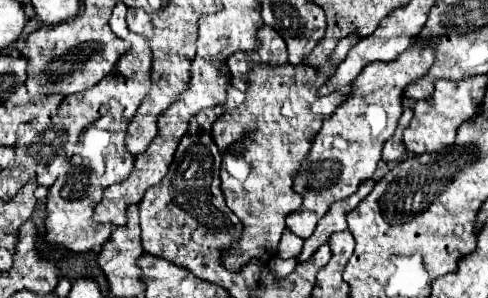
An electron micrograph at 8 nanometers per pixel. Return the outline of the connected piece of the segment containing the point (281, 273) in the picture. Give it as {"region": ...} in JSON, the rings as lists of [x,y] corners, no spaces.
{"region":[[[275,258],[272,261],[269,262],[269,266],[270,268],[272,268],[272,264],[273,264],[273,270],[274,273],[276,274],[276,278],[285,278],[286,276],[288,276],[288,274],[290,274],[291,272],[293,272],[293,270],[295,269],[296,265],[298,263],[296,258],[291,258],[286,260],[282,260],[280,258]]]}

